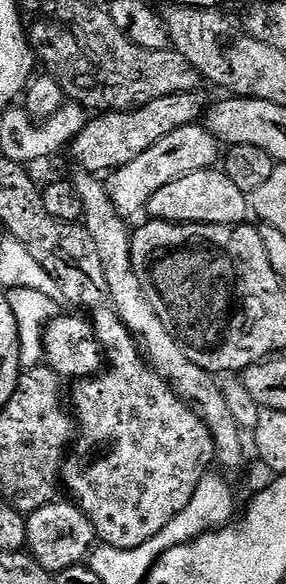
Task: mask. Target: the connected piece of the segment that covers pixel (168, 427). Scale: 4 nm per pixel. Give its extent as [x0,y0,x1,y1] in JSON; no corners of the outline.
[60,380,215,550]

